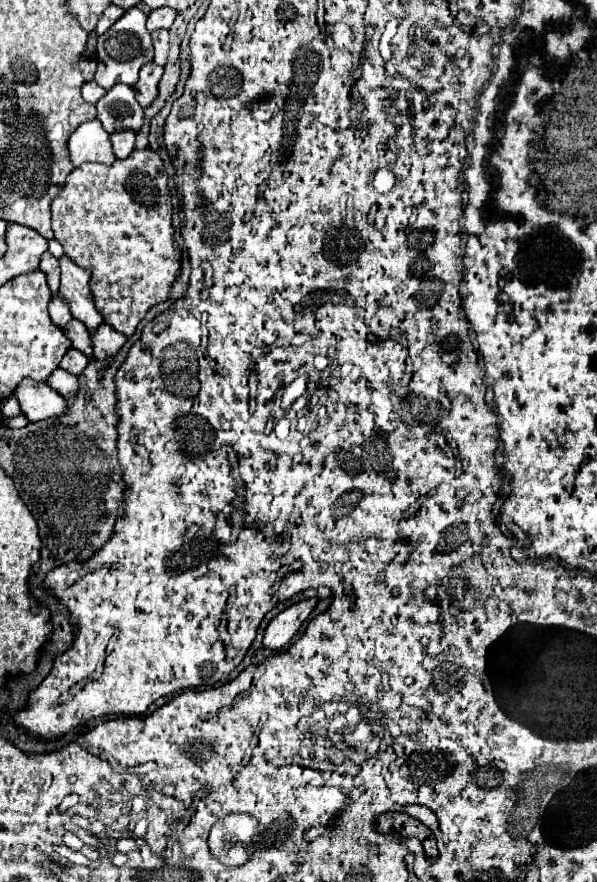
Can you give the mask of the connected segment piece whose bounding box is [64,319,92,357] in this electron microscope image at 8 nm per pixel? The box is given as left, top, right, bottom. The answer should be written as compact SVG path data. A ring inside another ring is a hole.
M70 319L68 325L64 327L64 335L72 341L72 347L82 349L82 353L86 357L92 357L90 355L90 337L88 337L86 327L82 327L82 323L78 323L76 319Z

